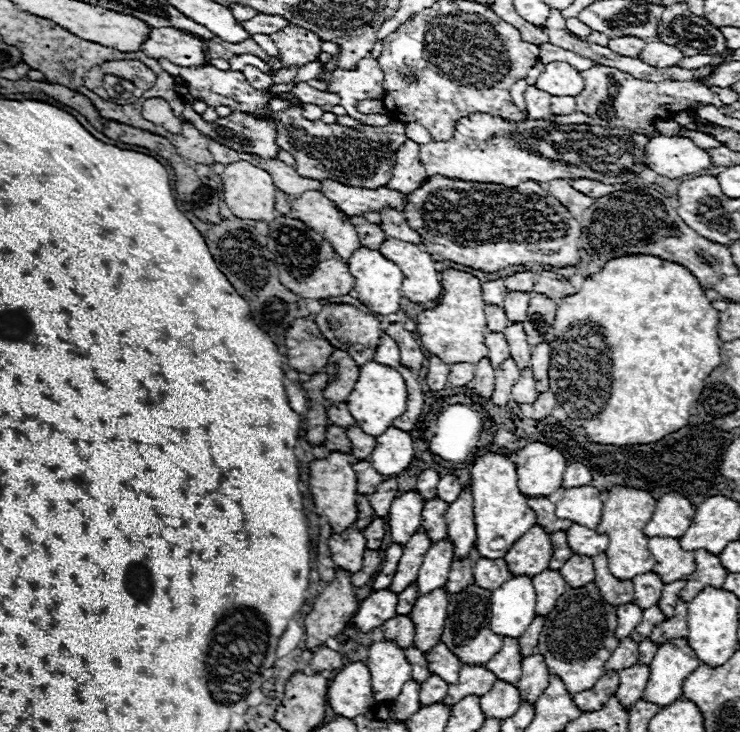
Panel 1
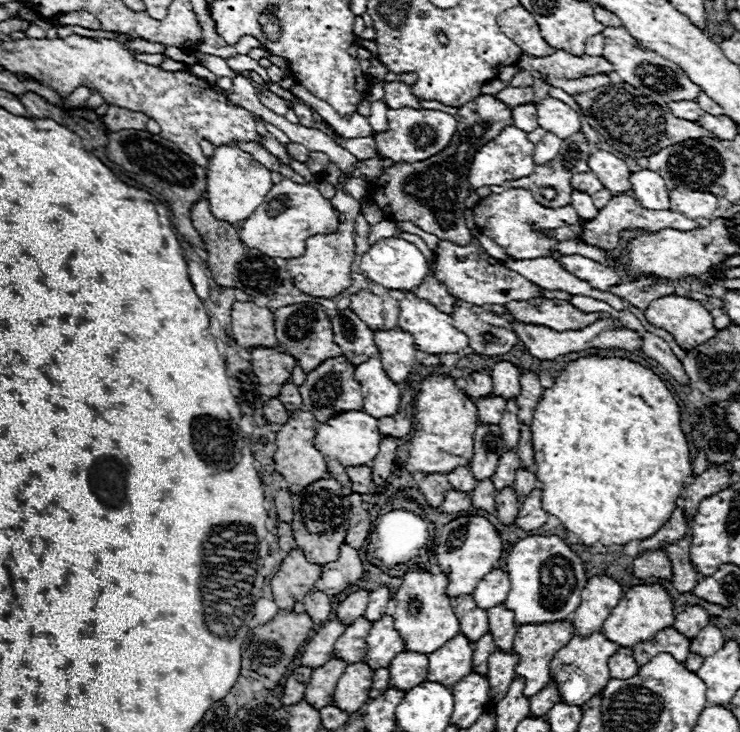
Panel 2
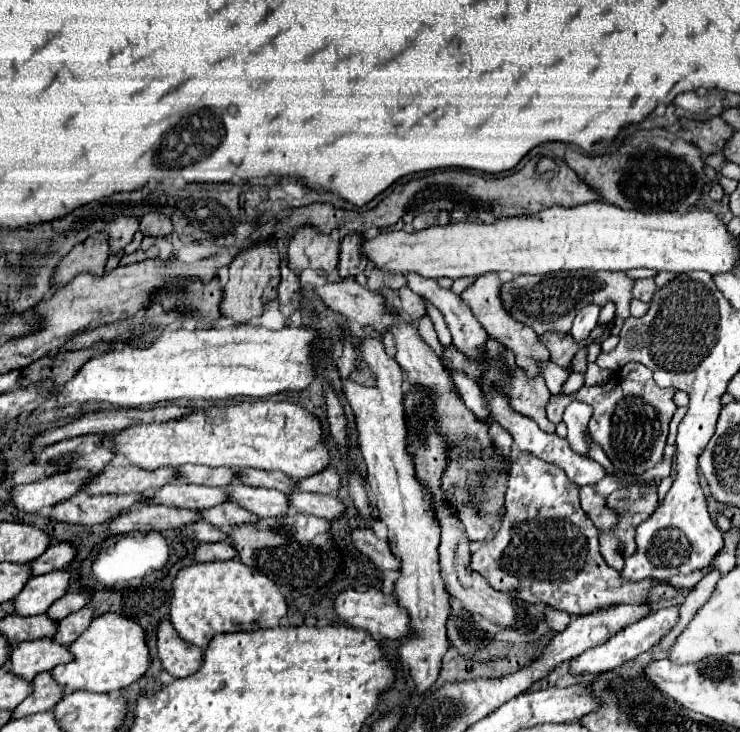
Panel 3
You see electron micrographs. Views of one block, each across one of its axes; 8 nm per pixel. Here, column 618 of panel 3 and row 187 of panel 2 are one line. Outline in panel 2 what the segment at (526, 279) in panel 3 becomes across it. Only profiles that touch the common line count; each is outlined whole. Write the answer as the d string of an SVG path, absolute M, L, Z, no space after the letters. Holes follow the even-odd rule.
M288 178L274 184L266 194L266 200L256 208L256 212L246 218L238 234L242 236L244 244L250 248L258 248L262 254L270 258L296 258L302 256L306 250L306 238L314 234L330 234L338 228L338 216L326 200L318 192L318 182L296 184Z

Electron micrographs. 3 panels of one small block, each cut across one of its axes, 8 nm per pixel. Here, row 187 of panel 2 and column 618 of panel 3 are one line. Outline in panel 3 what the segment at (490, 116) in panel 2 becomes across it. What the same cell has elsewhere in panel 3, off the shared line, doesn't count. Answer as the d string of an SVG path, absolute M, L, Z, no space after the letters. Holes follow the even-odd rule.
M628 362L612 376L612 380L602 386L582 386L576 394L550 398L546 414L550 414L548 418L554 424L558 424L568 402L572 402L574 398L588 402L594 408L594 414L590 418L590 436L594 438L594 442L602 446L616 470L640 476L664 458L668 424L678 408L672 400L674 394L674 388L656 386L656 382L652 380L652 370L648 370L644 364Z

